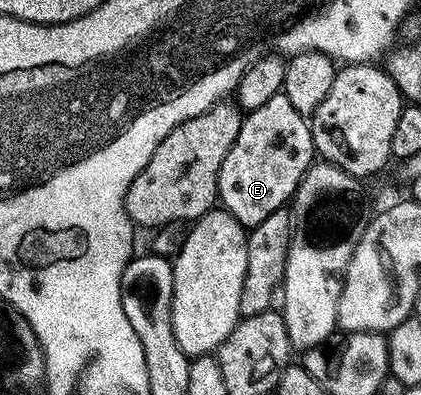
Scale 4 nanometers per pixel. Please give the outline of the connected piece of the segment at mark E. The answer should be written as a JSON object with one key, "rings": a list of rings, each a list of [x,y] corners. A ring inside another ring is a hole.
{"rings":[[[285,93],[272,95],[264,107],[251,109],[243,116],[240,135],[236,135],[232,151],[224,155],[224,167],[220,167],[218,176],[221,208],[229,211],[241,225],[253,227],[264,223],[268,215],[289,202],[315,160],[309,120],[288,103]]]}

